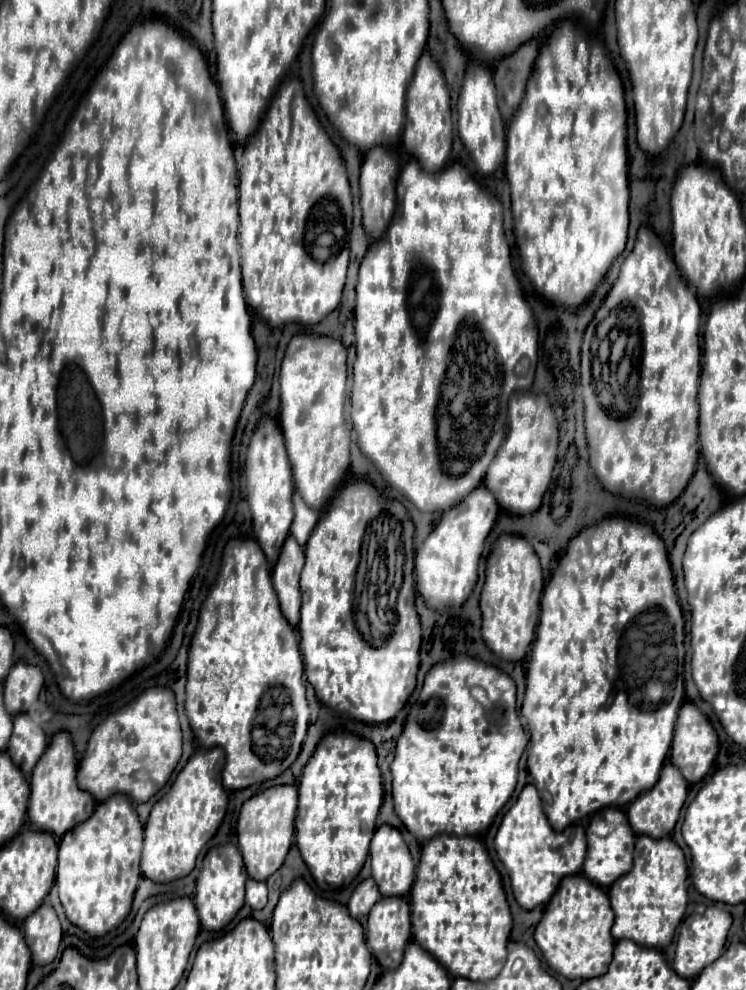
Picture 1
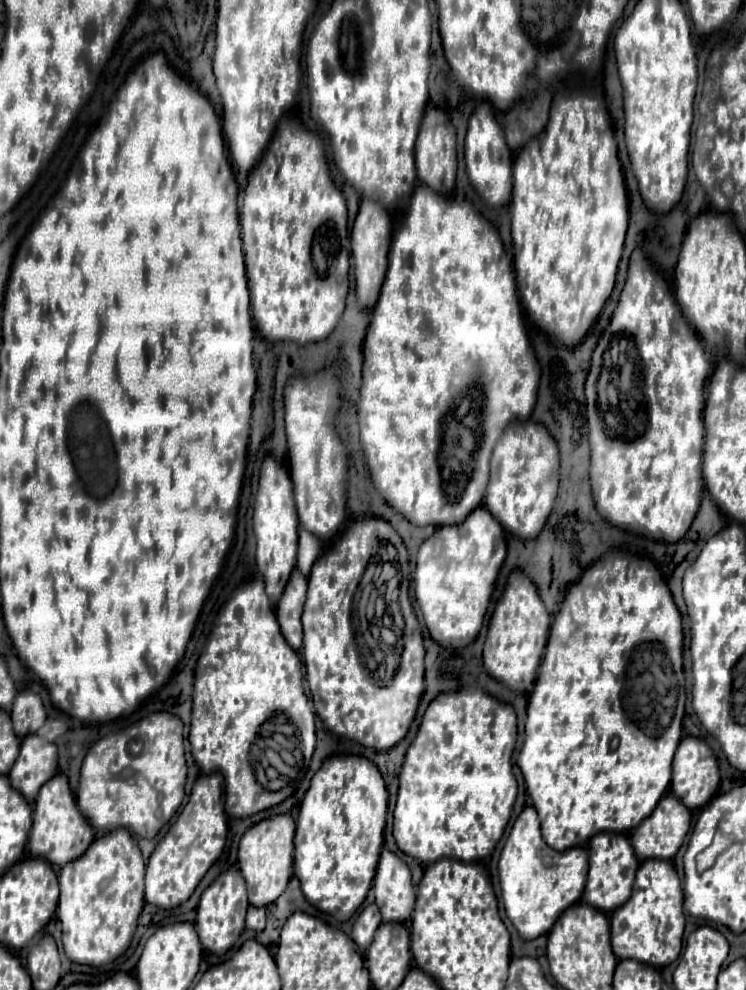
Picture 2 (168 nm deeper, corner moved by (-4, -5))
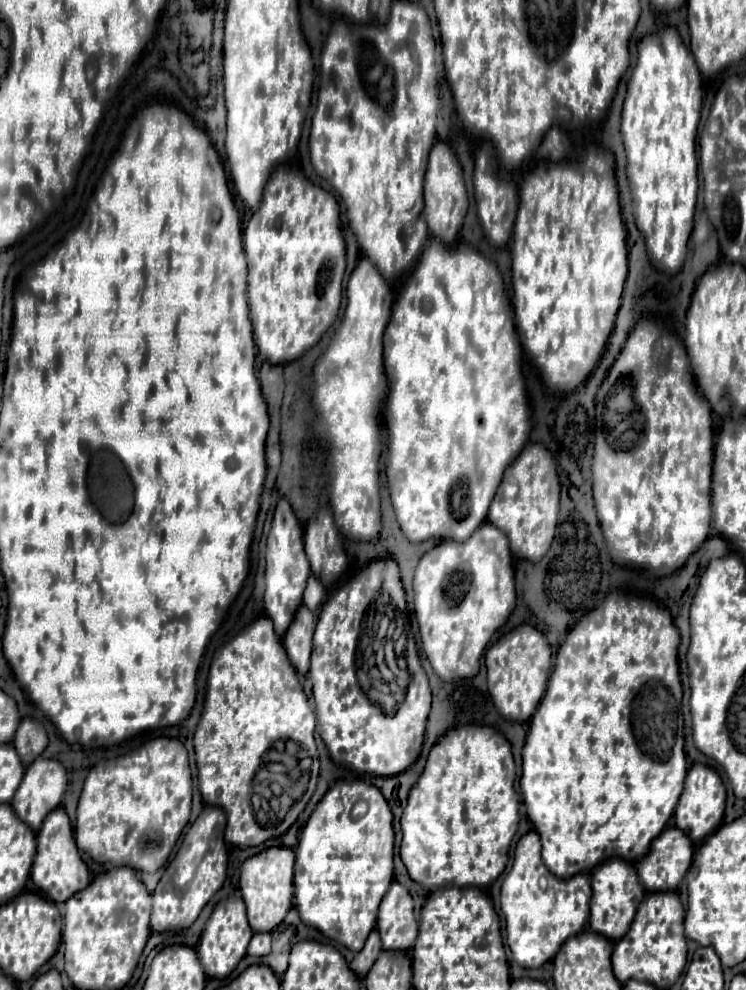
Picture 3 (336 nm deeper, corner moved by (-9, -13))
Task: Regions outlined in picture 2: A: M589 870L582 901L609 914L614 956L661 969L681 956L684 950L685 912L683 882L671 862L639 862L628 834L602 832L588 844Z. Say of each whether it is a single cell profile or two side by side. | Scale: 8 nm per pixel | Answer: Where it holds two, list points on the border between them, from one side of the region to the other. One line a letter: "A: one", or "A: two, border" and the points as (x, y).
A: two, border (640, 863), (634, 875), (629, 897), (609, 914)

